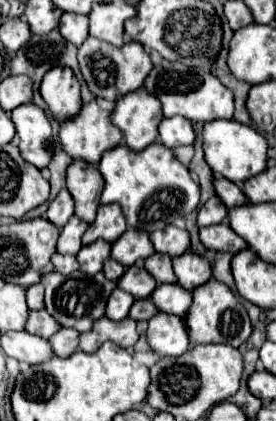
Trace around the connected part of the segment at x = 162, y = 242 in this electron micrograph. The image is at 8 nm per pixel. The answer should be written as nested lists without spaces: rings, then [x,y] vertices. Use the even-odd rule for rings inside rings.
[[[167,226],[165,230],[153,232],[151,242],[155,246],[155,252],[167,254],[171,258],[177,258],[177,256],[185,254],[187,248],[189,248],[189,234],[187,234],[187,230]]]

